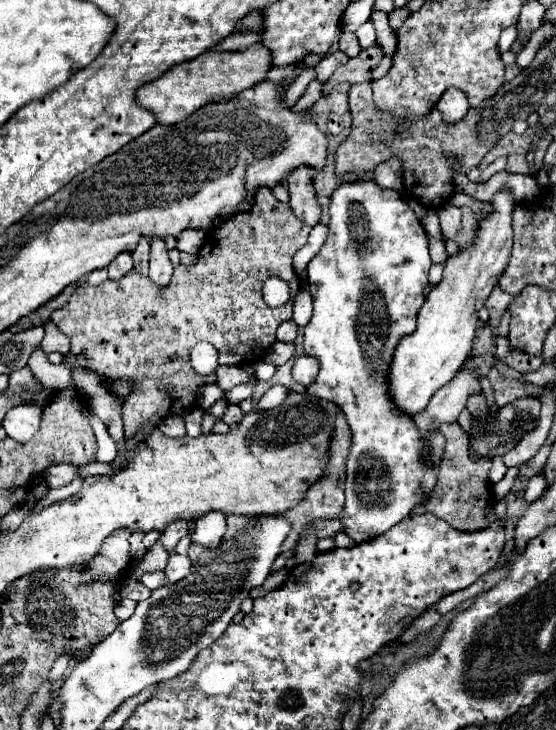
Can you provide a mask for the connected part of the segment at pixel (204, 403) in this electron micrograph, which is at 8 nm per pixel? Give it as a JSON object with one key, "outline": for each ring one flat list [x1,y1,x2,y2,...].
{"outline":[[210,384,208,388,204,388,204,392,200,392,200,400,198,400,198,404,204,408,204,410,208,410,216,400,220,400,222,398,222,390,220,390,220,386,218,384]]}

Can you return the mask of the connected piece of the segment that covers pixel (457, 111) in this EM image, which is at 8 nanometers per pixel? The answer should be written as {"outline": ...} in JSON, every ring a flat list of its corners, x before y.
{"outline":[[448,88,448,92,444,92,444,96,438,100,436,108,440,110,440,114,444,116,446,122,454,124,466,116,470,104,468,104,468,98,464,96,464,92,460,92,458,88]]}

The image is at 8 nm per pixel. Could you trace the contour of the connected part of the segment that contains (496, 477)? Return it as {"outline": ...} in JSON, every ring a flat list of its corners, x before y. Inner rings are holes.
{"outline":[[494,456,492,458,492,470,490,470,490,482,492,484,496,484,496,482,500,482,502,478,504,478,504,474,506,474,506,466,504,466,504,462,502,462,502,456]]}

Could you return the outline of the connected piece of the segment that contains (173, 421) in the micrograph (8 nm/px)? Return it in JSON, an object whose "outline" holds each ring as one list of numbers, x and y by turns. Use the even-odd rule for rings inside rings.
{"outline":[[170,416,170,418,164,418,160,424,158,424,160,432,168,438,182,438,186,436,186,428,184,428,184,420,180,416]]}

